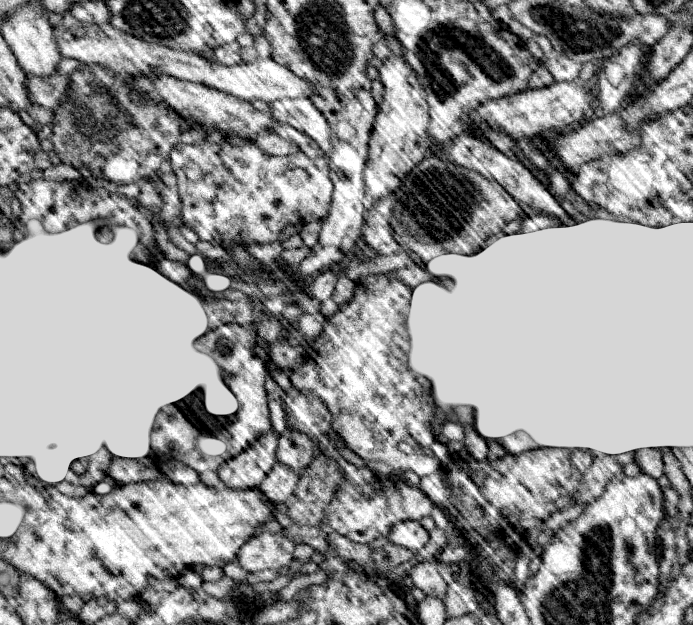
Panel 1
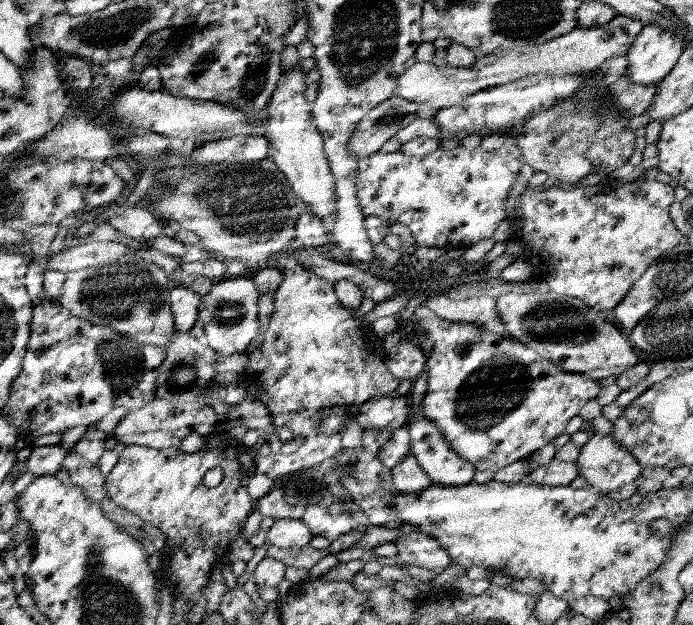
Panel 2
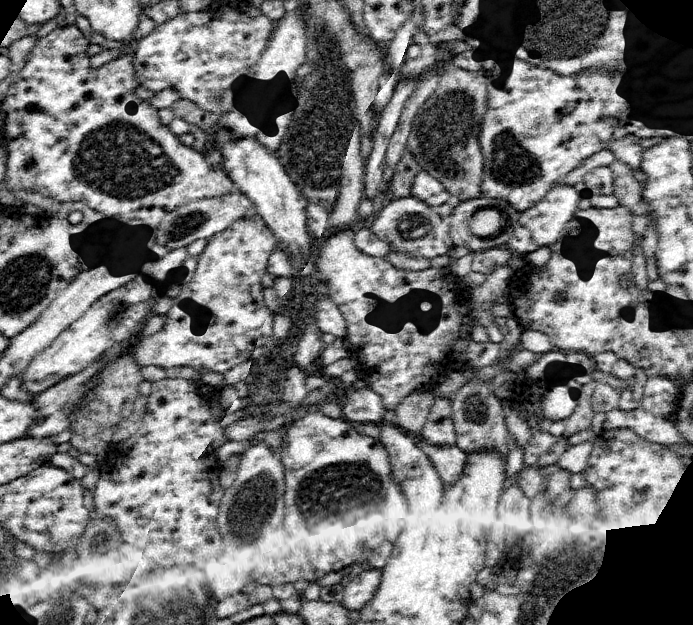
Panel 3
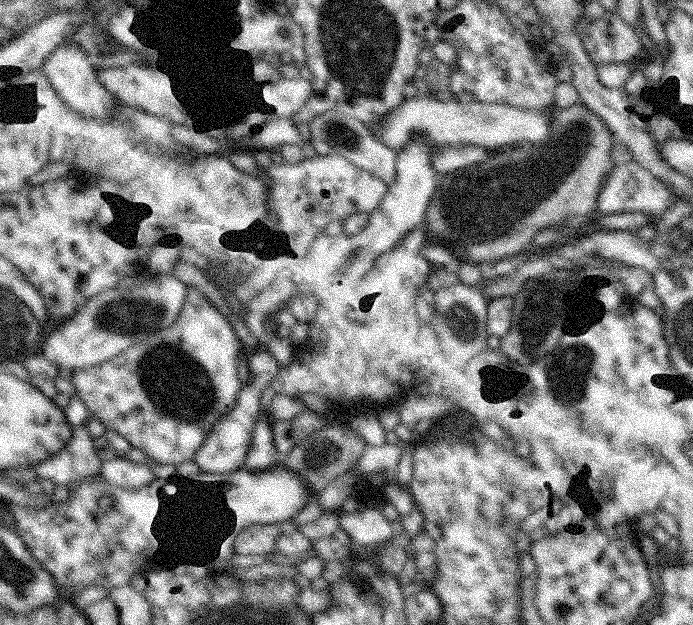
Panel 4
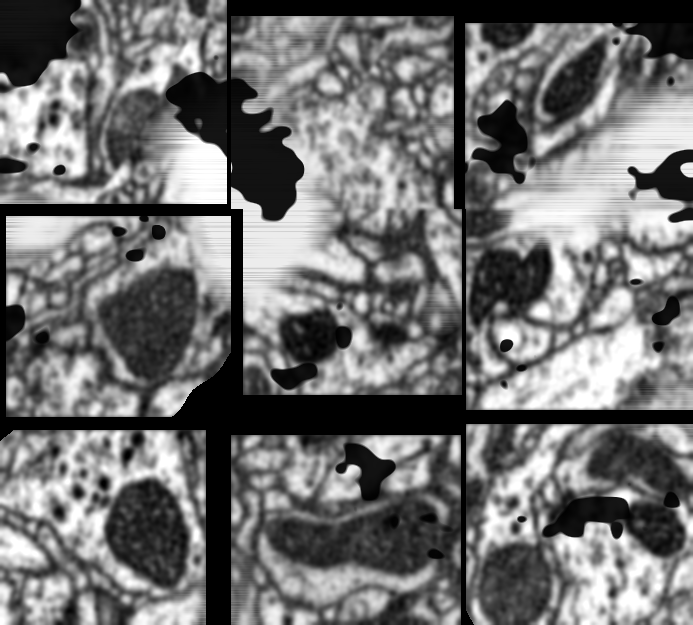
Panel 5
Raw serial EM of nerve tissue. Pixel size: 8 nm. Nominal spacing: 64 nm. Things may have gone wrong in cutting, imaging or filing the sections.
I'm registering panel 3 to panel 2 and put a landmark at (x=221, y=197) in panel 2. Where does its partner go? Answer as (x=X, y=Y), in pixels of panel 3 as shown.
(x=332, y=125)

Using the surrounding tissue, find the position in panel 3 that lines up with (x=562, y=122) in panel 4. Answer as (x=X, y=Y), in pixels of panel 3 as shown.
(x=297, y=27)

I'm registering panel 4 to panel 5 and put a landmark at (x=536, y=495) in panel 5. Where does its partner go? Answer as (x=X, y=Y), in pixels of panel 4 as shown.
(x=679, y=280)

